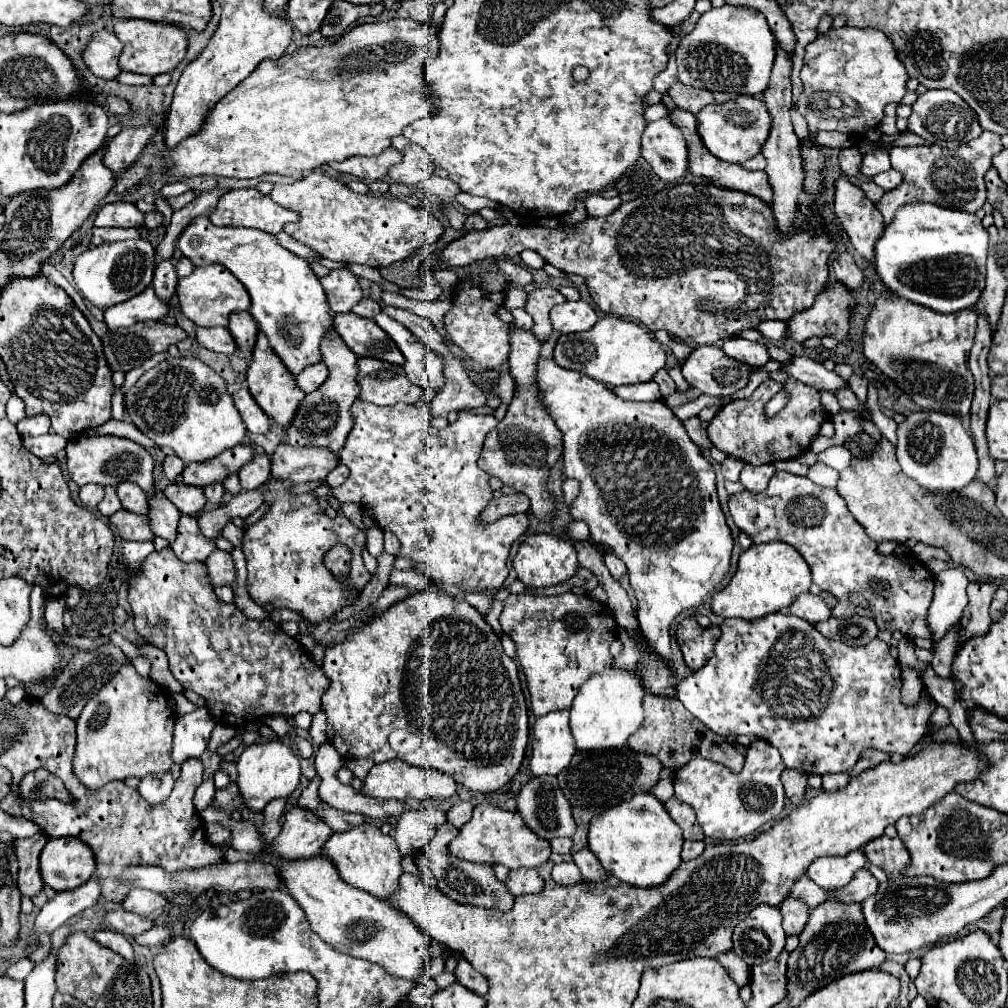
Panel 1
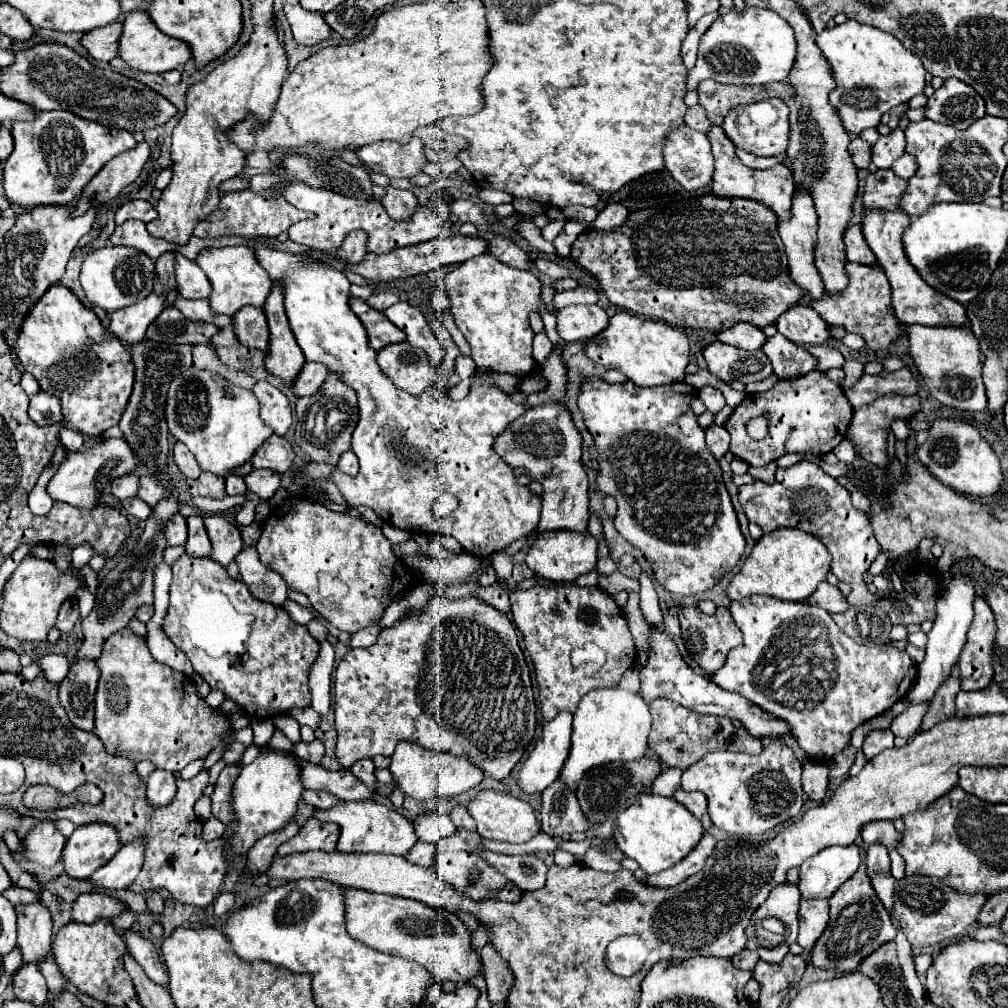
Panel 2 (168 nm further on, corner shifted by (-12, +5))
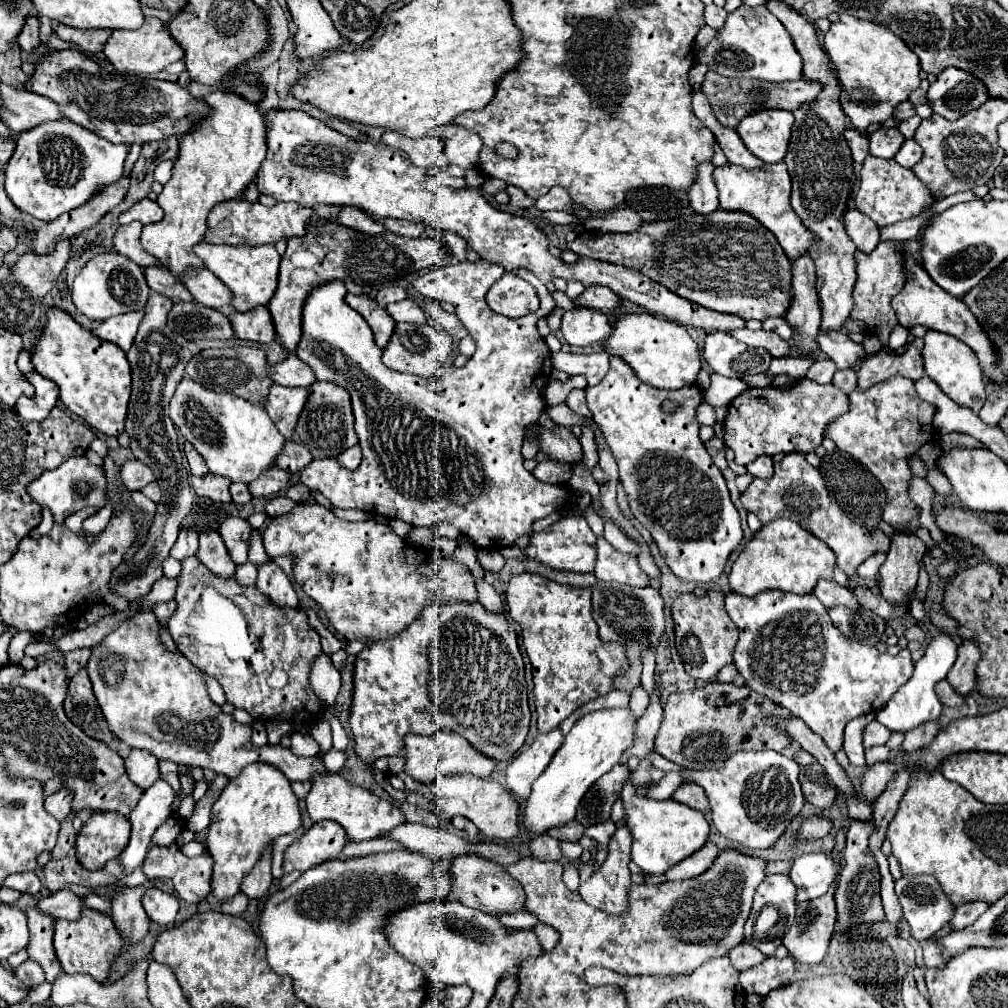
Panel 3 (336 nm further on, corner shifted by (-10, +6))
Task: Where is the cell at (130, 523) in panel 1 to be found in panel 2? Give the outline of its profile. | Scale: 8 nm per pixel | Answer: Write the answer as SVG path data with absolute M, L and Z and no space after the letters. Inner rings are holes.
M172 515L164 523L162 533L166 535L168 545L184 545L186 543L186 519L182 515Z

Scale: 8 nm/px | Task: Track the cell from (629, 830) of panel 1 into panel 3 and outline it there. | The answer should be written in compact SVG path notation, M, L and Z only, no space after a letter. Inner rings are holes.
M622 796L628 828L632 830L632 862L636 862L646 874L664 874L680 860L692 856L708 842L710 826L702 812L688 808L674 800L652 800L644 796Z

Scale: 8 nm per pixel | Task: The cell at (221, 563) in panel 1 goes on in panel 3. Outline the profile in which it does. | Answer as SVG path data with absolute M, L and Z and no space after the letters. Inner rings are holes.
M274 562L262 564L258 568L258 584L256 588L268 596L276 606L286 606L286 608L296 608L298 606L298 596L288 580L288 576L282 572L282 568Z

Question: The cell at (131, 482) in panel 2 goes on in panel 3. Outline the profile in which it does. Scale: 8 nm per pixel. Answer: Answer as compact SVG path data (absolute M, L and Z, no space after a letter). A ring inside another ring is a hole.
M132 458L132 460L126 460L122 470L120 470L120 476L122 476L122 482L124 486L132 492L132 490L142 490L146 484L154 482L156 476L154 472L150 470L150 466L146 466L144 462Z

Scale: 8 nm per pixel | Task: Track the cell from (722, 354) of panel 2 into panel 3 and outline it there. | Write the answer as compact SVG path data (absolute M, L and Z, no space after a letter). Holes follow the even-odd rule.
M714 332L706 336L704 360L722 376L742 378L752 370L756 370L756 374L764 374L772 356L768 356L762 348L750 348L736 342L736 338L726 332Z

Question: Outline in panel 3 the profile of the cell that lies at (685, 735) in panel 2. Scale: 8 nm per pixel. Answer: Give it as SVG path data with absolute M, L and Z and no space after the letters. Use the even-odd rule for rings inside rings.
M712 682L692 692L674 692L664 706L664 720L656 736L656 752L690 770L720 770L726 758L738 750L782 752L792 744L792 736L772 726L764 714L786 714L786 720L794 718L784 706L774 704L748 686L738 688L732 682Z

